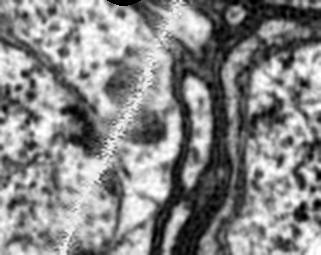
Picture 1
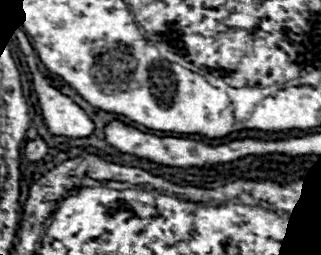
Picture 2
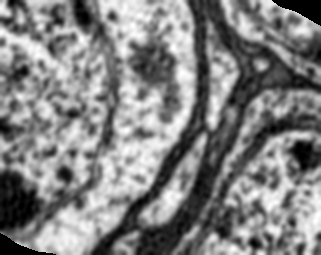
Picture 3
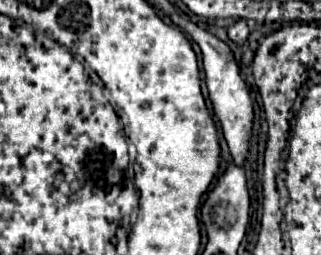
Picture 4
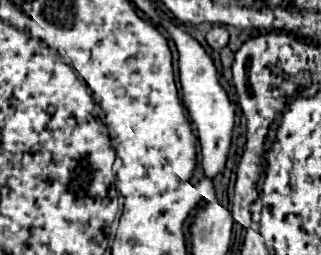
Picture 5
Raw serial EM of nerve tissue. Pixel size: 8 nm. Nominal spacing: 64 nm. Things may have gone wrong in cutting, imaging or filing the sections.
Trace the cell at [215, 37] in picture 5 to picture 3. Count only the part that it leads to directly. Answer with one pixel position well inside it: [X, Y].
[261, 64]

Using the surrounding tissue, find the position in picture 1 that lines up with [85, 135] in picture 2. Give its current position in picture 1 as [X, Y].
[208, 64]

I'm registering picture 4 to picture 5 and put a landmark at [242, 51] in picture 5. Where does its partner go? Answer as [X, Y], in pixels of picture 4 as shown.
[264, 47]

